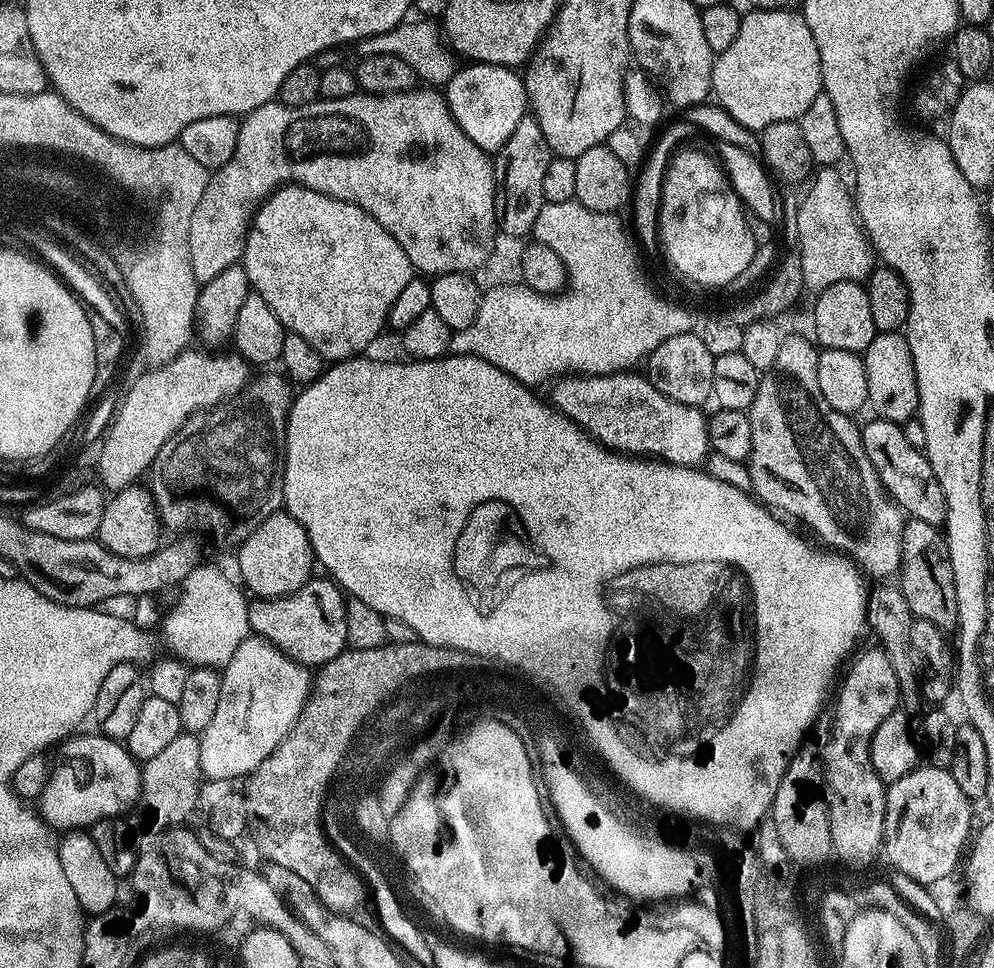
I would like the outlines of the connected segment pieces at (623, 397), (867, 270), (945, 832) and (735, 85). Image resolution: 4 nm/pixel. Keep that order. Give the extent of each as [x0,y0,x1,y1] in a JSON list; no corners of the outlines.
[[550,372,709,465],[795,167,874,294],[882,766,973,886],[712,11,823,130]]

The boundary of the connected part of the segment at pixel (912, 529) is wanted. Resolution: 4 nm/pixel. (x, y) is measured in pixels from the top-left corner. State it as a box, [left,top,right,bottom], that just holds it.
[898,518,958,630]

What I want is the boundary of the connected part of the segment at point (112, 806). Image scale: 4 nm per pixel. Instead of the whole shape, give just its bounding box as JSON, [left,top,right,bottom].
[38,734,141,830]

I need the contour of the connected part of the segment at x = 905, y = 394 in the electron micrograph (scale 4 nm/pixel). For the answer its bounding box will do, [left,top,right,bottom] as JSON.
[862,331,919,424]

